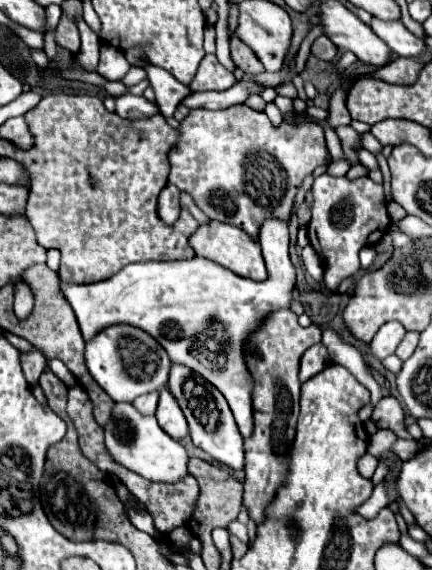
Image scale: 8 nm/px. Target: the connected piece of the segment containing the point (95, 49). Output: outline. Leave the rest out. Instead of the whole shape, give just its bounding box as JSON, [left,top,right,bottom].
[75,18,99,72]

